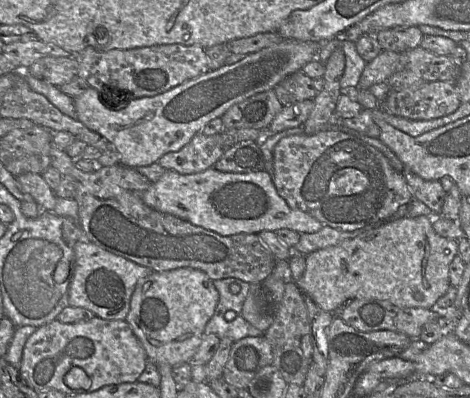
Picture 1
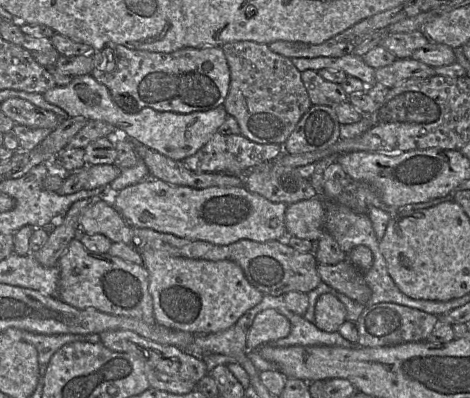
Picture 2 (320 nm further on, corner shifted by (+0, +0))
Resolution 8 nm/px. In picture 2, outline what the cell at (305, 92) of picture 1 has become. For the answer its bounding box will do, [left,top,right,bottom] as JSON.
[301,70,349,108]

